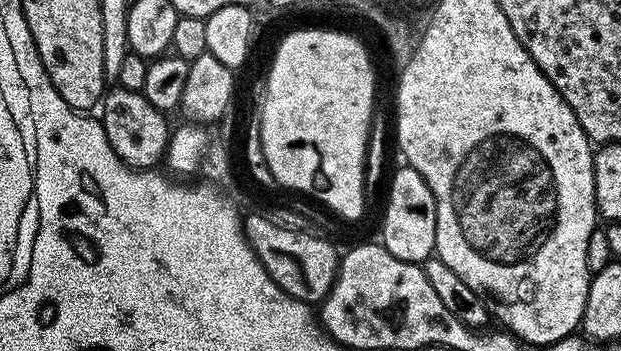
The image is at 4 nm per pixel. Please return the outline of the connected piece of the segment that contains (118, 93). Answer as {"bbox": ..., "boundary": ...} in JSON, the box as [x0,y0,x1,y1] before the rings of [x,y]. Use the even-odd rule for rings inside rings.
{"bbox":[99,88,170,170],"boundary":[[[110,88],[99,105],[99,120],[107,135],[107,143],[111,143],[115,155],[132,169],[156,170],[164,162],[169,146],[170,118],[153,107],[144,92],[119,88]]]}

